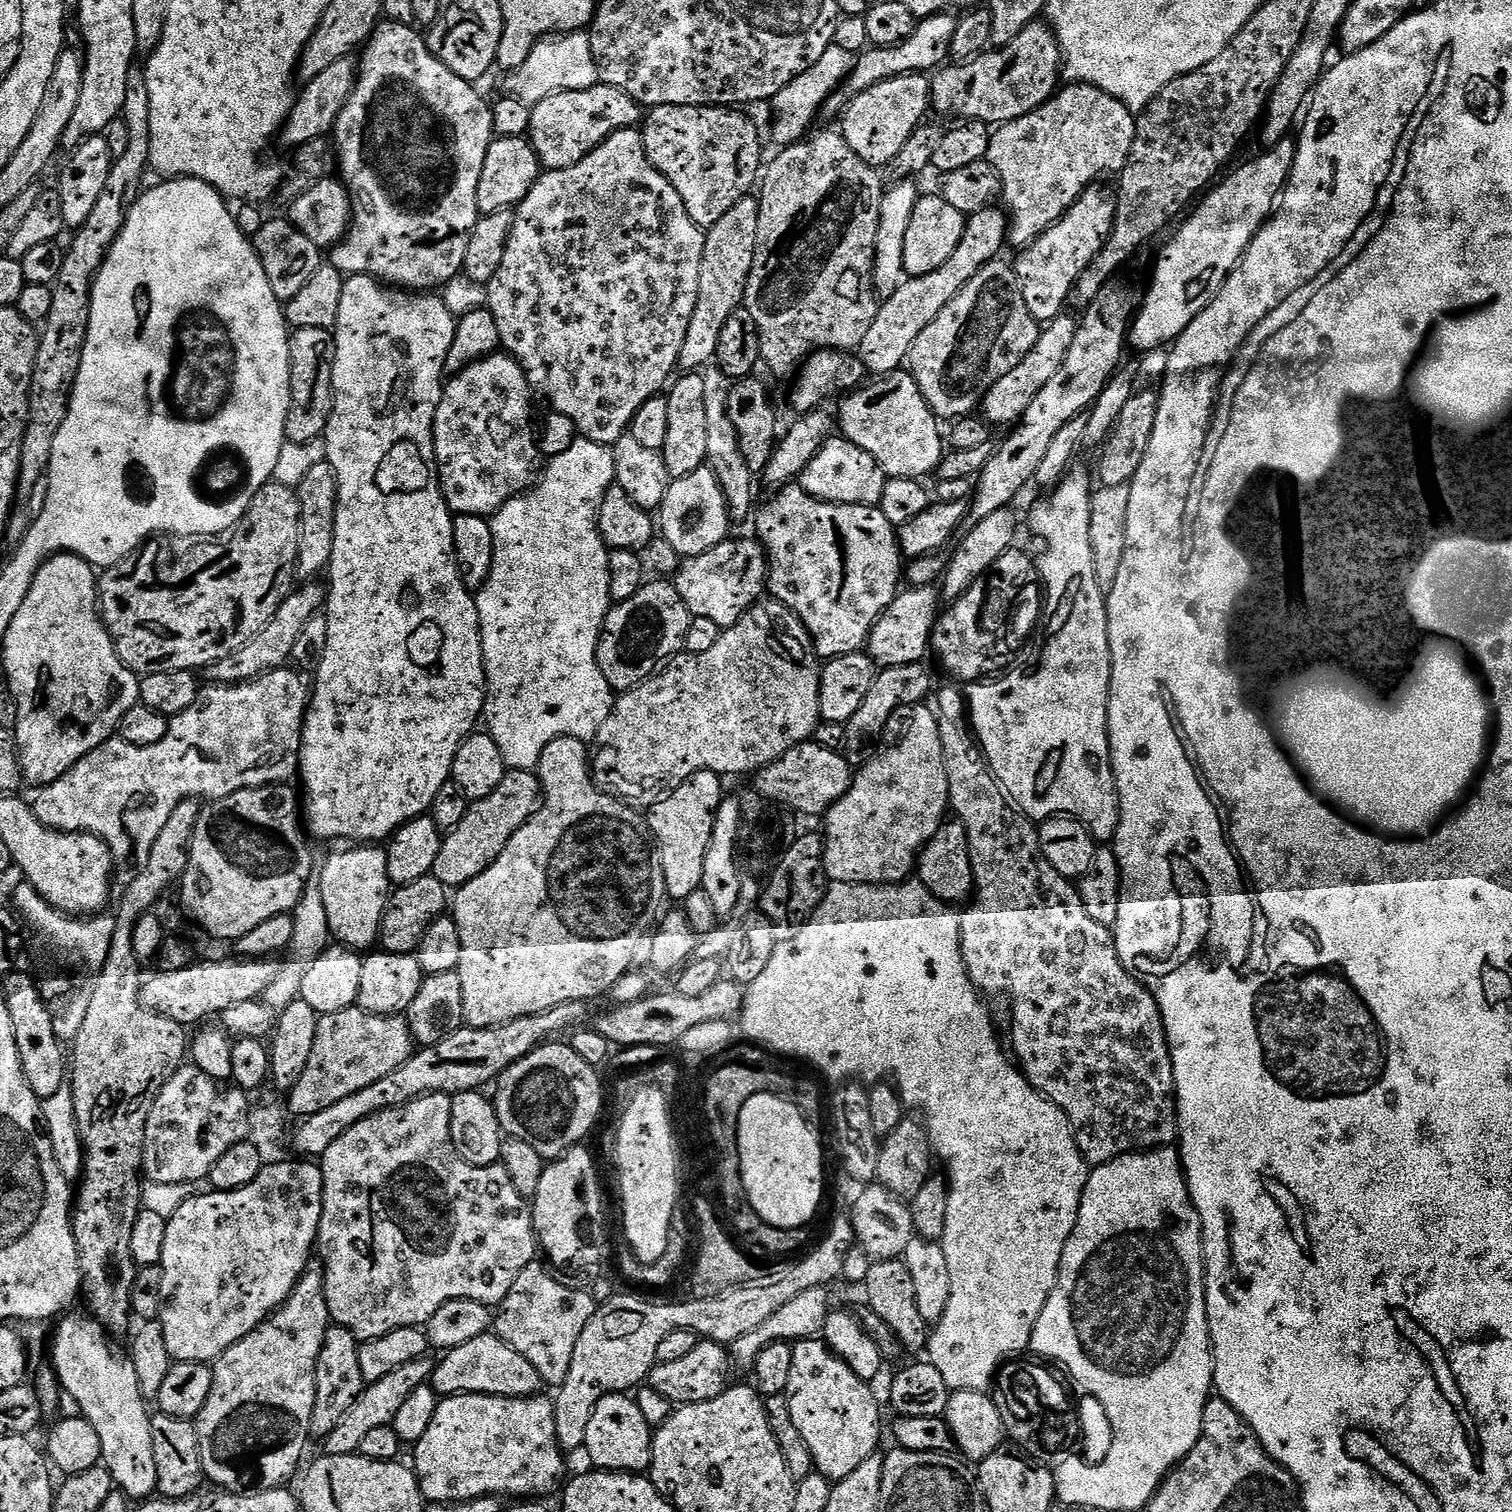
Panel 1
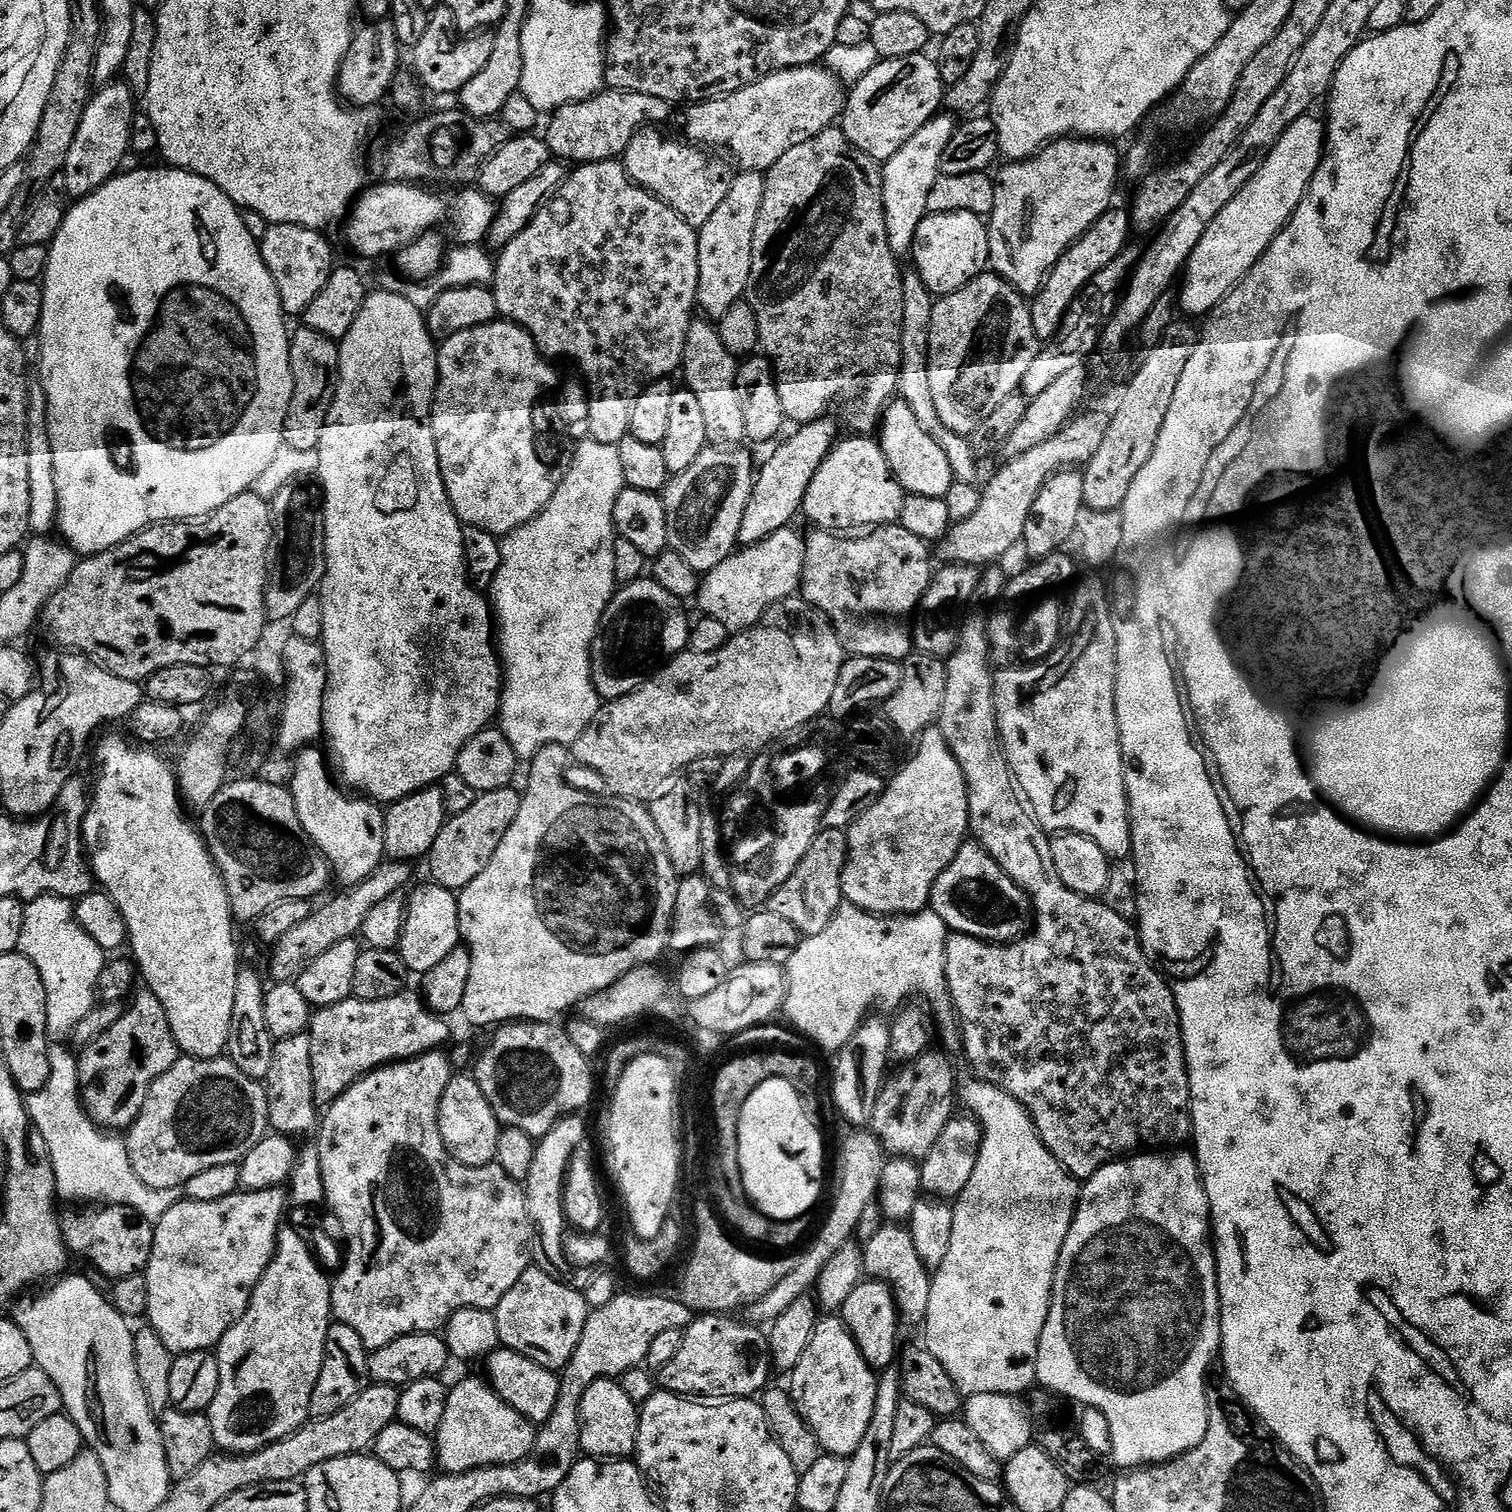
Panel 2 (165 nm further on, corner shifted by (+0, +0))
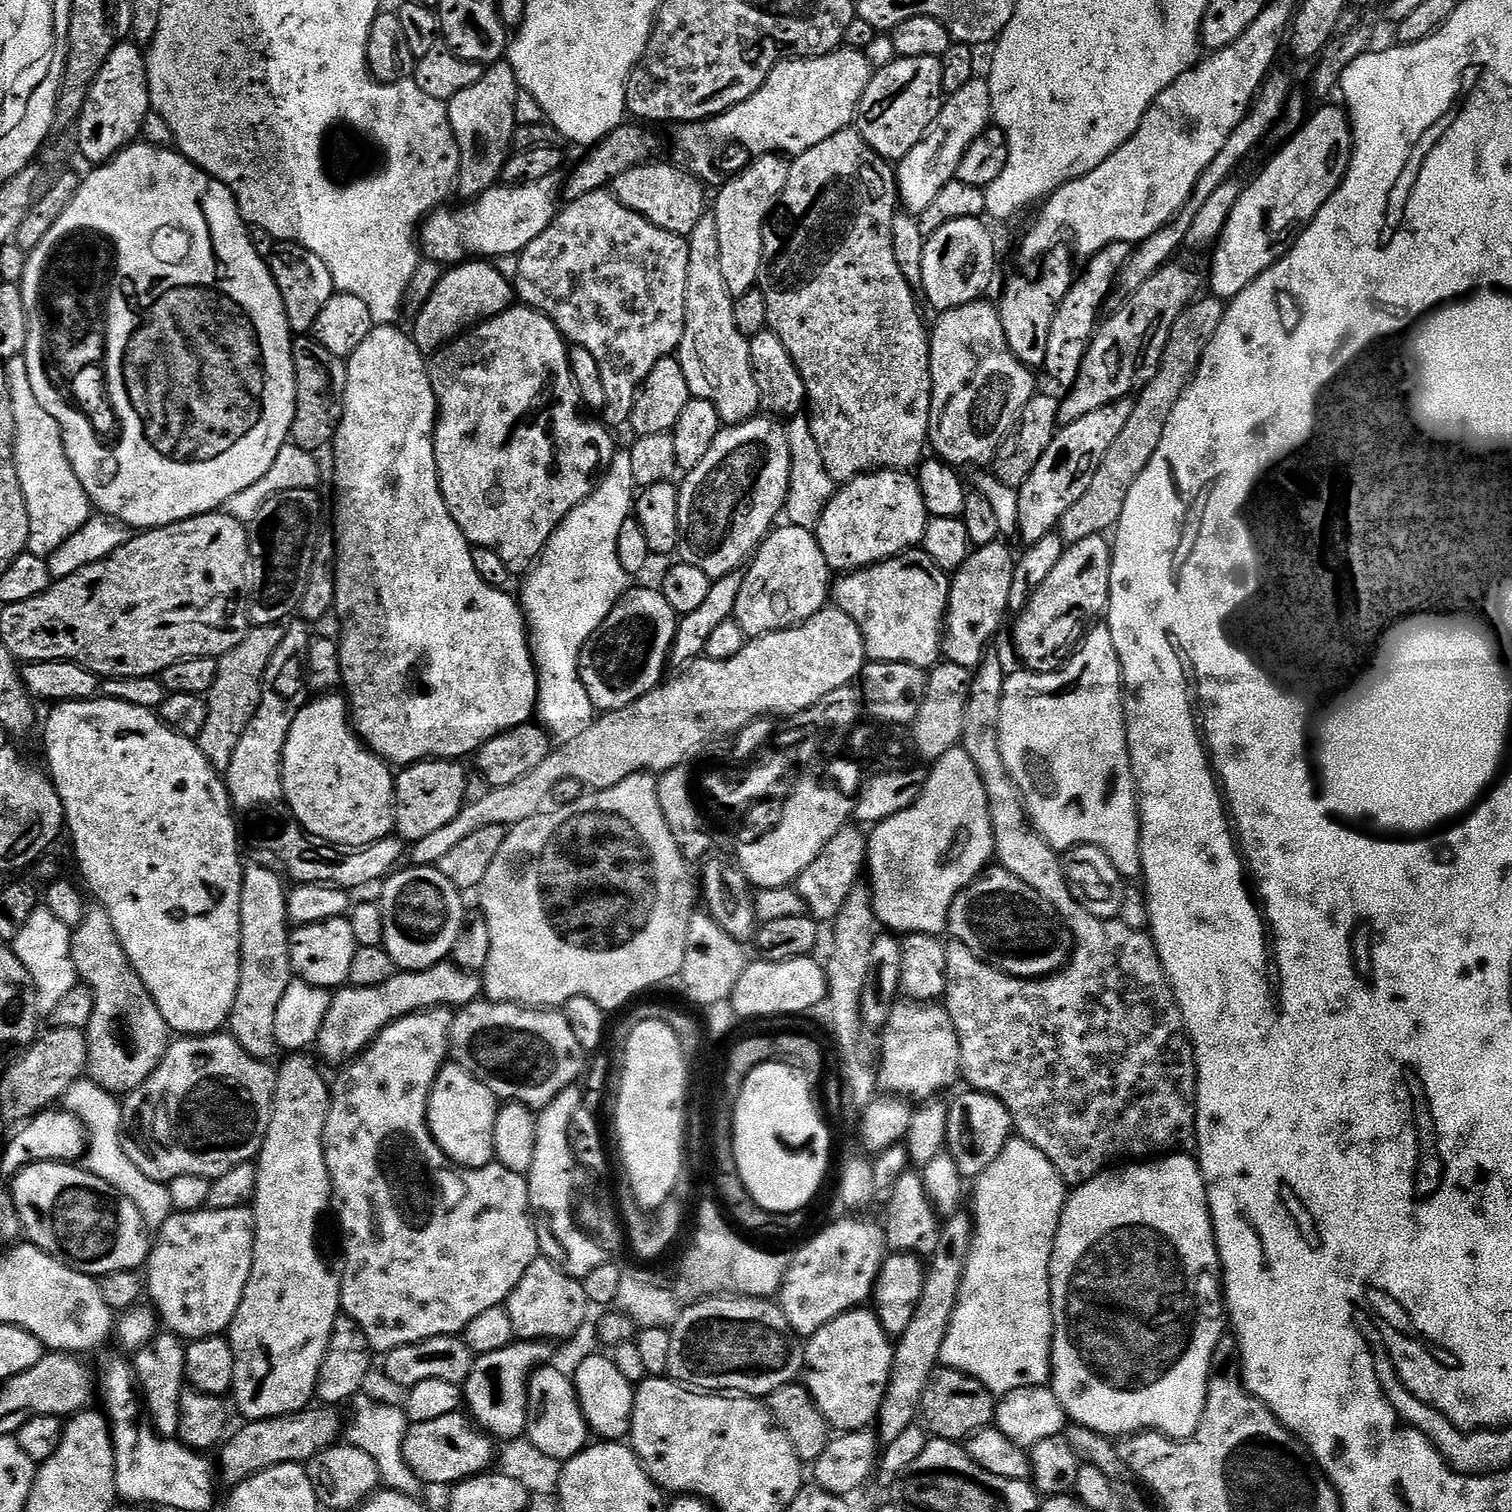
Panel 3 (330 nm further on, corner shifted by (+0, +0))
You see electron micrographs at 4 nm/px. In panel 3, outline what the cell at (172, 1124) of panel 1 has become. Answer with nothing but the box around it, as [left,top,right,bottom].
[121,1034,277,1182]

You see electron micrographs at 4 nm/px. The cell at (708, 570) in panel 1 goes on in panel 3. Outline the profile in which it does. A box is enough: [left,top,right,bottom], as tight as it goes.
[734,524,830,637]

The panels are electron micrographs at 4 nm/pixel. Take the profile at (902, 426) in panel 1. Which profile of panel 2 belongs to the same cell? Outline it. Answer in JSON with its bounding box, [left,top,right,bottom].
[879,399,954,498]

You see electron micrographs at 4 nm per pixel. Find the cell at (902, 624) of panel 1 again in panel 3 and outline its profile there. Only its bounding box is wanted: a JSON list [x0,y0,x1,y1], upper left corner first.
[942,542,1016,670]

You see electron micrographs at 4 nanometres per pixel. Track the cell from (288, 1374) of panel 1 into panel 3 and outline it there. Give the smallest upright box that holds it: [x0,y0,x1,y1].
[226,1054,342,1421]

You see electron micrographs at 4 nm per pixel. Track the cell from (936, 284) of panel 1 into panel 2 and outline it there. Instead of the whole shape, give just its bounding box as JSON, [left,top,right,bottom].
[738,423,838,545]

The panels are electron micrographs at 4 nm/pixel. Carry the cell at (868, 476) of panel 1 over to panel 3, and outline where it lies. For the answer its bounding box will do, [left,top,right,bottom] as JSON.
[814,468,929,574]

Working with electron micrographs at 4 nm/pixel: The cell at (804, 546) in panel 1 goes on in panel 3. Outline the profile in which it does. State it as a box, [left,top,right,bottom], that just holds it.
[830,550,949,670]

